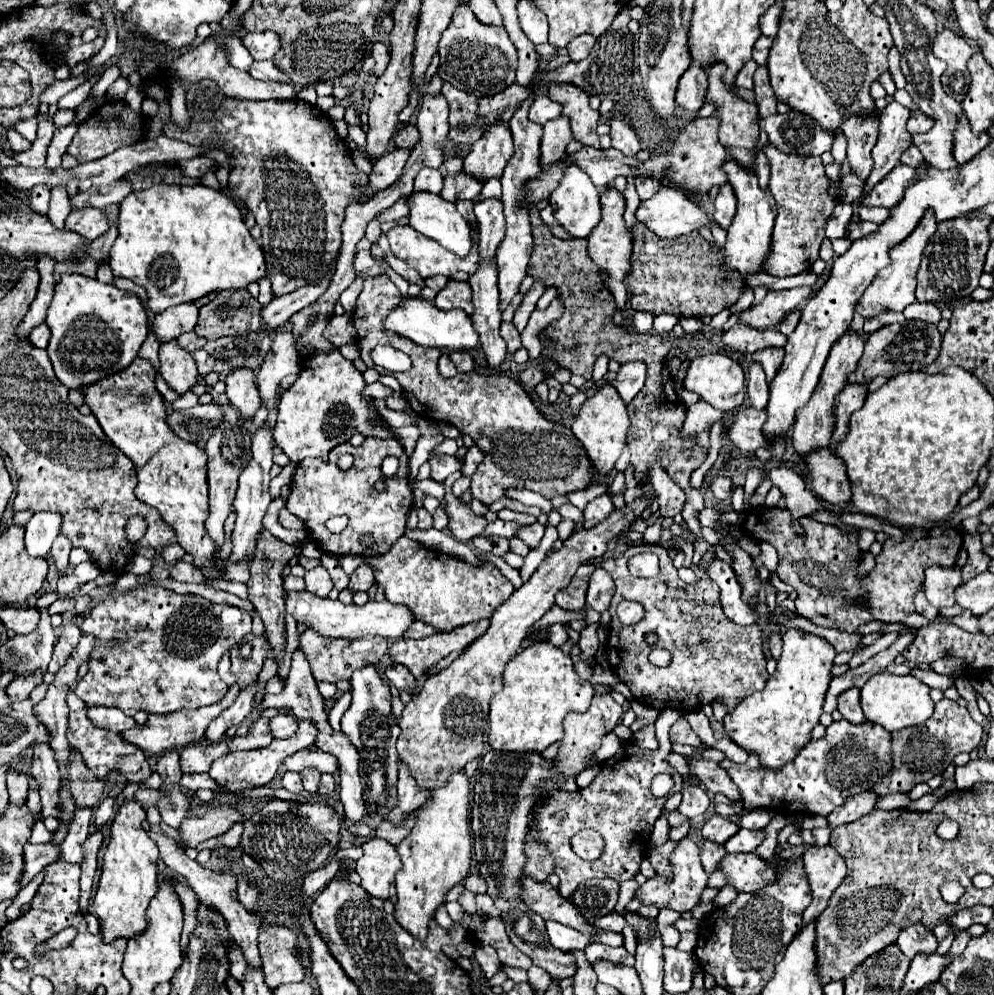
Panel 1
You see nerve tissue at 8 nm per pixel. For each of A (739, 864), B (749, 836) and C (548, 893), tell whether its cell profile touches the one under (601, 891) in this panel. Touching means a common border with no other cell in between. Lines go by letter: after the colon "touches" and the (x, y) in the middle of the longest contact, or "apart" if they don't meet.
A: apart
B: apart
C: touches (580, 910)

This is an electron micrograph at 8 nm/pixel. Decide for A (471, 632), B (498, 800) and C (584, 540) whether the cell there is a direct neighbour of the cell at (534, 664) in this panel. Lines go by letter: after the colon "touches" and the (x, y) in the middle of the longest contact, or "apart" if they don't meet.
A: apart
B: touches (515, 751)
C: touches (498, 691)

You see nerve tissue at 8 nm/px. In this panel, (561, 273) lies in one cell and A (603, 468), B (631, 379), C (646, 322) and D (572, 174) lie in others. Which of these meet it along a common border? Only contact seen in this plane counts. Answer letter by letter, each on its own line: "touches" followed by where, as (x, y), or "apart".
A: touches (629, 425)
B: touches (644, 379)
C: touches (640, 332)
D: touches (579, 237)

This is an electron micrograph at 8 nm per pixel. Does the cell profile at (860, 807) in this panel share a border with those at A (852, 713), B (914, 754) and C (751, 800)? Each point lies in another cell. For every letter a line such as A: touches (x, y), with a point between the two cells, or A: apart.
A: apart
B: touches (874, 793)
C: touches (845, 800)

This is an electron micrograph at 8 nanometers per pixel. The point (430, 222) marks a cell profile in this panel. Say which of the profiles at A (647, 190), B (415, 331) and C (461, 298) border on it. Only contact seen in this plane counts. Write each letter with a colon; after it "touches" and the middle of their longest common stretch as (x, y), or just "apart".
A: apart
B: apart
C: apart

